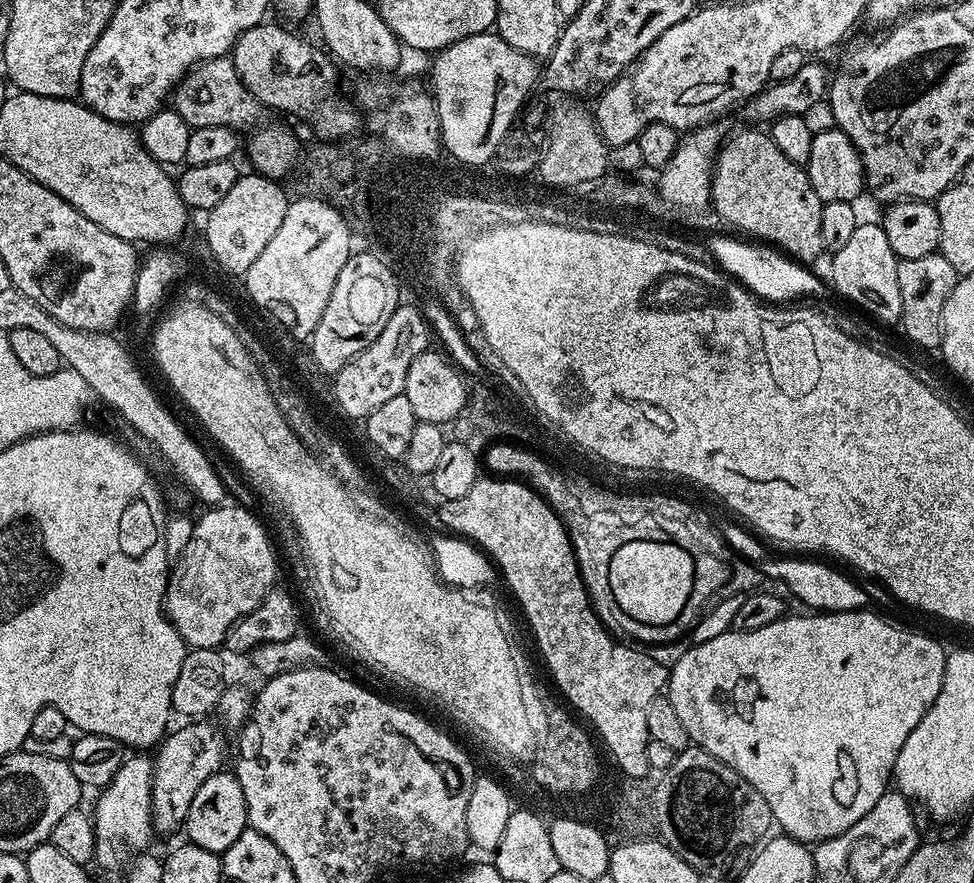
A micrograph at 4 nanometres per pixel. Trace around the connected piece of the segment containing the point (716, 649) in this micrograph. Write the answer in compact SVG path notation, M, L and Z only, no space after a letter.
M871 610L854 612L817 611L815 614L806 614L810 616L792 616L792 614L785 614L778 622L770 622L770 626L762 626L758 630L750 630L749 632L733 630L722 634L718 638L710 638L710 642L692 644L691 647L689 647L689 652L682 653L681 656L677 658L676 665L671 665L670 668L670 675L666 685L666 695L670 698L670 702L678 714L678 719L682 721L682 726L686 726L686 734L688 735L689 741L691 741L695 747L714 754L714 758L726 762L726 766L730 766L742 778L746 778L746 782L750 782L750 786L754 786L754 790L758 790L758 794L762 794L762 798L766 798L766 806L770 806L775 827L779 829L783 835L790 836L792 839L809 846L815 846L822 840L829 840L838 834L842 834L846 830L850 830L850 826L854 826L854 822L858 822L858 818L870 814L870 809L874 807L874 802L878 802L878 798L882 798L882 794L889 791L890 781L893 779L892 771L898 762L898 750L902 750L902 746L906 743L906 738L910 738L910 730L914 730L914 726L918 726L918 722L922 722L926 710L930 710L934 698L938 698L938 690L942 690L946 648L943 648L934 637L927 636L924 632L911 632L908 628L899 628L898 625L891 624L890 621L883 620L882 617L875 616L875 614L870 611Z

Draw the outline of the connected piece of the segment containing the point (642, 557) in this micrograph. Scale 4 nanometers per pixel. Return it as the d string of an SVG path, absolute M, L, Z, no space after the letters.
M626 541L610 562L610 585L618 605L640 620L672 620L694 586L694 562L682 546L666 541Z

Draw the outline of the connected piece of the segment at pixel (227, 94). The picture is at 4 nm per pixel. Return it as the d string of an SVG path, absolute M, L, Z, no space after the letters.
M228 56L206 60L186 73L176 85L170 97L170 104L191 129L202 126L226 126L243 130L250 127L262 112L262 105L243 84L238 70Z

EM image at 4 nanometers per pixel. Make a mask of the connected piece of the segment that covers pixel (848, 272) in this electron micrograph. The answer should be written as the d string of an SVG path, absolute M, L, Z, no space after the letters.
M857 223L853 236L846 241L842 250L831 253L831 287L837 288L852 304L857 304L864 312L869 312L876 320L884 324L895 325L900 319L902 294L898 290L898 260L894 250L890 250L890 241L886 238L883 223Z

